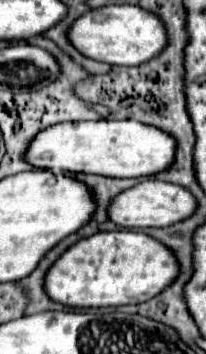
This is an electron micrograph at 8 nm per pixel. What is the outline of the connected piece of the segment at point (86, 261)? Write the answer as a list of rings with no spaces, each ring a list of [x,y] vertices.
[[[134,231],[96,233],[70,245],[46,271],[46,295],[68,307],[120,307],[144,303],[178,275],[178,261],[156,239]]]

